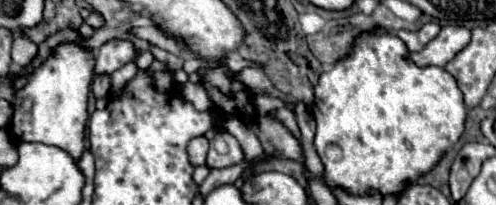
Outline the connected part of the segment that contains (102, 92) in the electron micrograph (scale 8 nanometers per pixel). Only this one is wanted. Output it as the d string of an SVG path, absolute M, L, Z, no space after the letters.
M102 75L102 77L94 77L92 83L92 93L96 99L106 99L110 93L110 75Z

